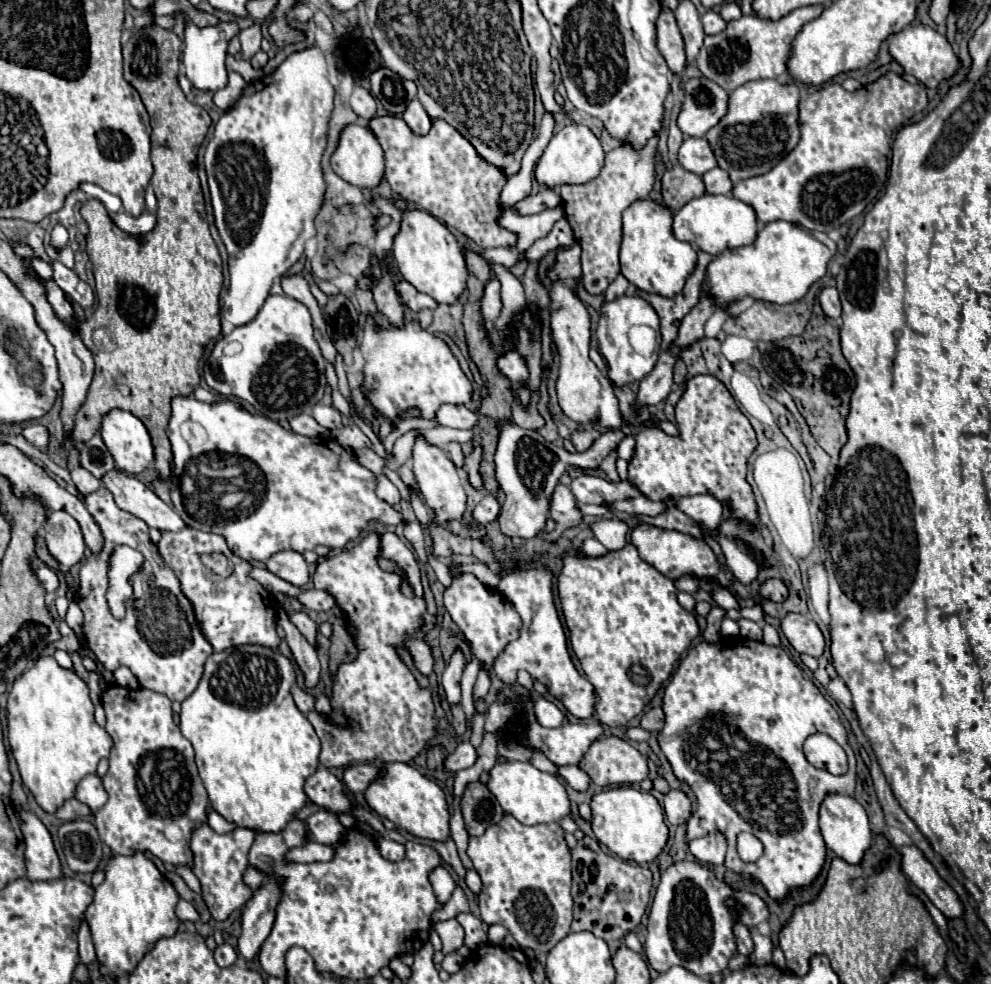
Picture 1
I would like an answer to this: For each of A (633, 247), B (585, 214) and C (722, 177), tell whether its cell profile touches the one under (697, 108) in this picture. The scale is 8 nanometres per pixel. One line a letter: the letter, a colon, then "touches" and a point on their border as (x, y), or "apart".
A: apart
B: apart
C: apart

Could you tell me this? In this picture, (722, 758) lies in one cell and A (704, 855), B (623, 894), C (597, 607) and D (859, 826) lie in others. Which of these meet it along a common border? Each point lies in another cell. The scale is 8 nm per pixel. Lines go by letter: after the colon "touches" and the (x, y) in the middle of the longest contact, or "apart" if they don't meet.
A: touches (712, 831)
B: apart
C: touches (672, 673)
D: touches (818, 813)

